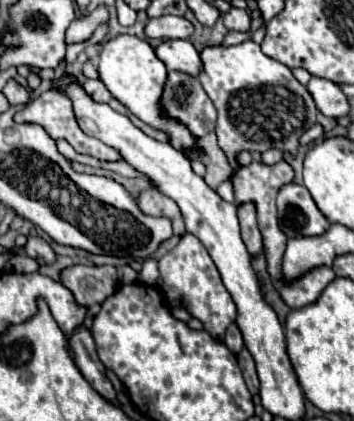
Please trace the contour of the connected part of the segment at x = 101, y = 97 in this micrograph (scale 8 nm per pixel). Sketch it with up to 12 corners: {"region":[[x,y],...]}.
{"region":[[99,79],[83,83],[85,93],[97,103],[107,103],[111,93]]}

